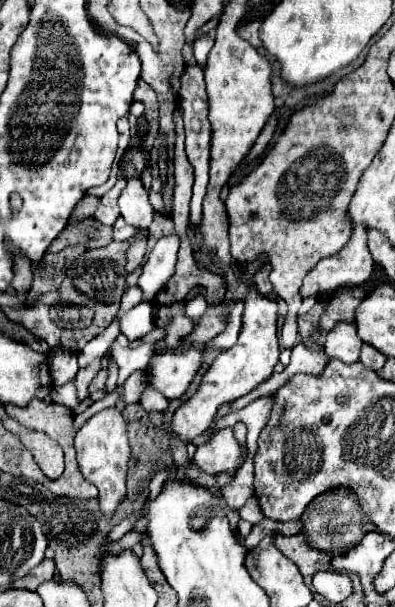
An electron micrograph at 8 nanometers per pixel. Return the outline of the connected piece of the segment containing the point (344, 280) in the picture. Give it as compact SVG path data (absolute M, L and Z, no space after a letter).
M357 226L351 234L351 240L347 242L347 246L343 250L339 250L339 254L333 254L331 258L321 258L317 262L317 266L313 266L303 284L301 284L301 296L315 296L319 292L335 292L341 288L355 288L355 286L363 286L373 270L373 258L367 246L367 230L363 226Z

